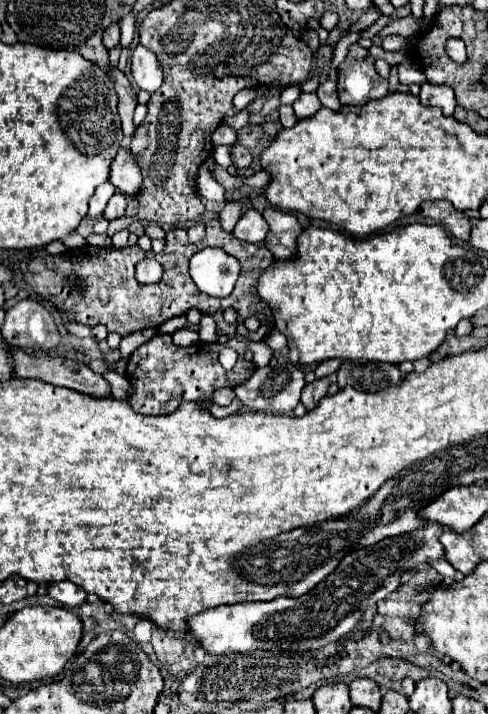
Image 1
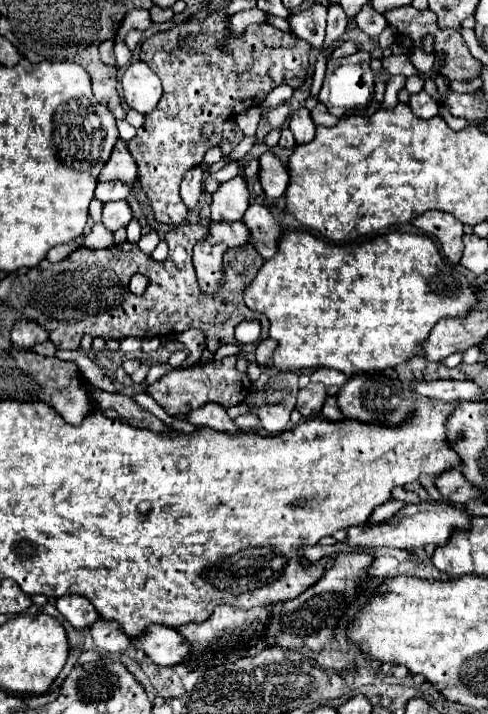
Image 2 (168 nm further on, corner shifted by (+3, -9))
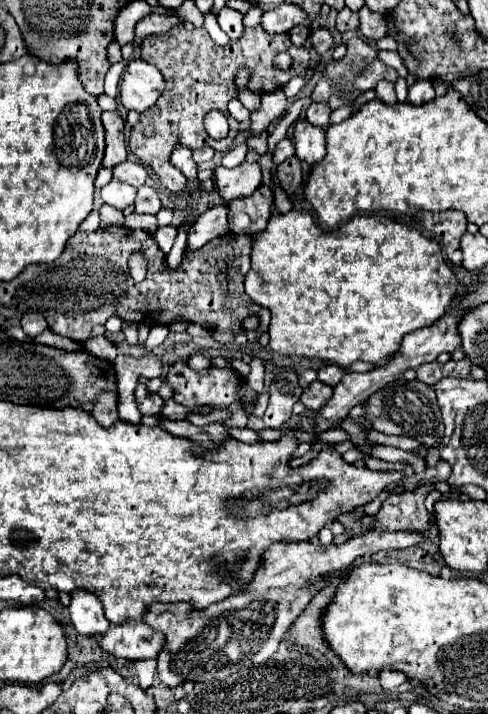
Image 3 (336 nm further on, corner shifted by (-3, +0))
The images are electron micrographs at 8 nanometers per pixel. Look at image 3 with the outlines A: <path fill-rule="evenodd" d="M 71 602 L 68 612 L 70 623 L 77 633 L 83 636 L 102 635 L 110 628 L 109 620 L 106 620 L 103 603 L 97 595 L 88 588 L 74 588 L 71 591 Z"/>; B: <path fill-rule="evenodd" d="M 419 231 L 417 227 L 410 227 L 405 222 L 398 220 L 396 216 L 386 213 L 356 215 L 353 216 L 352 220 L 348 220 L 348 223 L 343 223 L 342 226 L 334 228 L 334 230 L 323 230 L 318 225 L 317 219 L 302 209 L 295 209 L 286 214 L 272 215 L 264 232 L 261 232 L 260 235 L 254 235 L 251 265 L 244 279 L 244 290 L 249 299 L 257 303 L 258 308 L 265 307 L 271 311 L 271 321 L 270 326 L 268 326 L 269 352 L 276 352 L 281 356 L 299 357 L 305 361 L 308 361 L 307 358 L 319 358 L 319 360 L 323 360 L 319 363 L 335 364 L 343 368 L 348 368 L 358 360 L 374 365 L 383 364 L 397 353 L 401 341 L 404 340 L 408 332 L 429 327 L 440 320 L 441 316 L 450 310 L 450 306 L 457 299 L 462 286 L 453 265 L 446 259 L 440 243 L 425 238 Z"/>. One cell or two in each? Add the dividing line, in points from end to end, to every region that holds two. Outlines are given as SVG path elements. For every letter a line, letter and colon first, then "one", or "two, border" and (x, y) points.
A: one
B: one

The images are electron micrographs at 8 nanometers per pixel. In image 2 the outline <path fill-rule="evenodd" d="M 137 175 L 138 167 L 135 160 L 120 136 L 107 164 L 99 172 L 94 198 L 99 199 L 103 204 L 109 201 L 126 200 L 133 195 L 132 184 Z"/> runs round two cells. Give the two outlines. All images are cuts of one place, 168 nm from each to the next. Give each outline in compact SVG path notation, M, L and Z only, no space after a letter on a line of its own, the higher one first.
M120 136L114 145L107 164L99 172L98 182L118 180L133 184L137 175L138 167L135 160L133 160L126 143Z
M113 180L97 182L94 190L94 198L99 199L103 204L109 201L126 200L133 192L132 184L123 181Z

